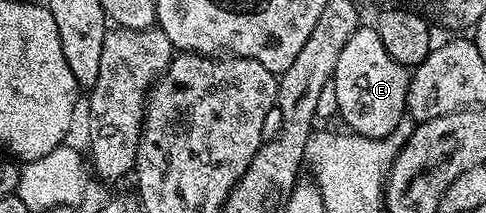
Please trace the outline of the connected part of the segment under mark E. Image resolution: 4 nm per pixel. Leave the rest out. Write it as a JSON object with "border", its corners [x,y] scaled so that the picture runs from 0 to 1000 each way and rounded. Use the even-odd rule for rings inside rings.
{"border":[[[745,117],[733,155],[724,155],[724,174],[716,174],[716,202],[700,244],[683,376],[683,432],[695,479],[695,521],[714,577],[710,592],[722,620],[753,648],[788,653],[815,606],[827,540],[837,535],[842,394],[837,319],[798,268],[776,141],[767,122]]]}

